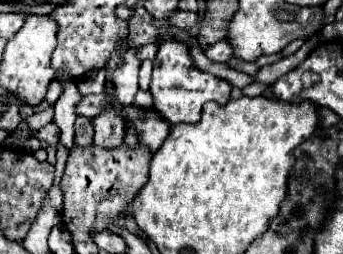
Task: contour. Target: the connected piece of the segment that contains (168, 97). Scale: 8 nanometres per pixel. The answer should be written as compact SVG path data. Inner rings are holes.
M165 39L157 43L157 55L153 61L153 77L151 77L151 93L153 93L153 109L169 123L197 123L201 119L201 109L207 101L225 103L229 101L231 85L207 71L195 67L189 47L175 39Z

